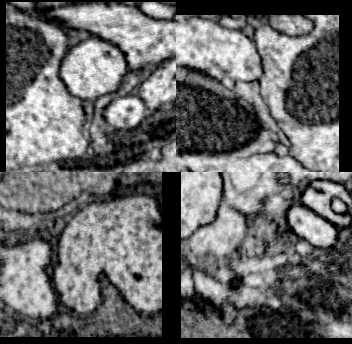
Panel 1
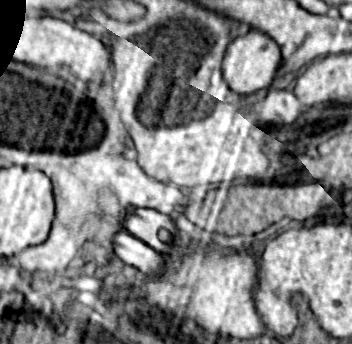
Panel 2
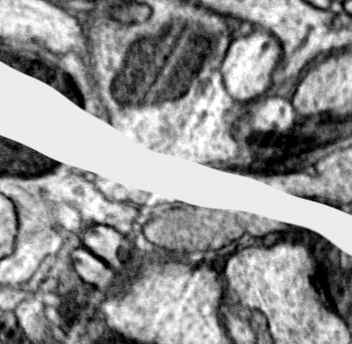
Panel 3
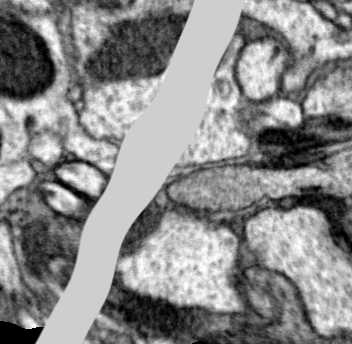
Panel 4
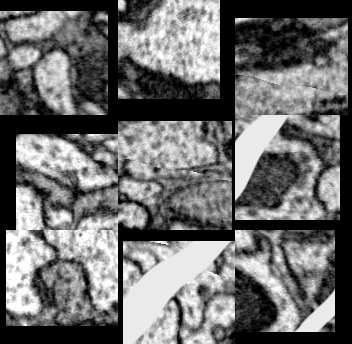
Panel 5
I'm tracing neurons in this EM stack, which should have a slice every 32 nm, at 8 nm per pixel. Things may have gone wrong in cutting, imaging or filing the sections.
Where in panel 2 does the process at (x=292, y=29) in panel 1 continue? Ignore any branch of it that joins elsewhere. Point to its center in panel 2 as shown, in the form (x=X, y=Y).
(x=123, y=10)

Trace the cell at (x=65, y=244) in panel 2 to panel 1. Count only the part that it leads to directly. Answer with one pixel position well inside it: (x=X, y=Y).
(x=223, y=237)

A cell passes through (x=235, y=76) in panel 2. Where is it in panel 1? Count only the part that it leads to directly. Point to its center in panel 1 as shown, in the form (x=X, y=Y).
(x=95, y=68)

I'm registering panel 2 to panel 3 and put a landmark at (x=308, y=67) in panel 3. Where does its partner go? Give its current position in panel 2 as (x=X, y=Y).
(x=306, y=66)

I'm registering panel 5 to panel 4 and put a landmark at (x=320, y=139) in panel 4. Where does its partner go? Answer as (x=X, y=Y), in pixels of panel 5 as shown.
(x=313, y=26)

